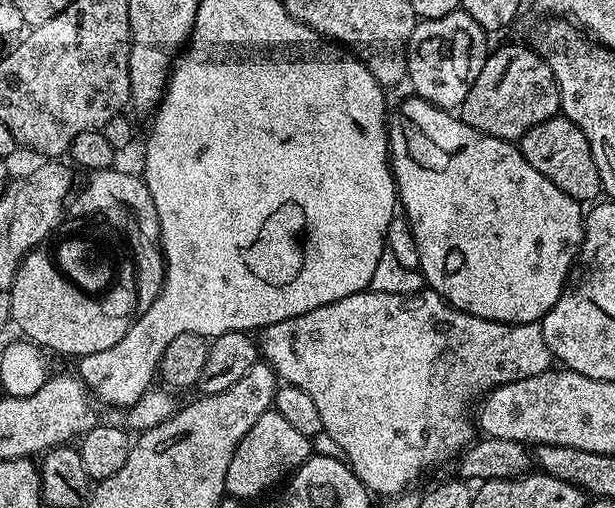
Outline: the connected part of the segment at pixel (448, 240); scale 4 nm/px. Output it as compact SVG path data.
M410 97L399 108L394 108L389 119L389 155L393 160L393 174L397 188L397 199L401 204L401 211L407 214L407 223L411 226L411 239L415 242L415 255L419 258L417 270L423 277L424 284L430 290L437 292L444 303L451 304L458 311L464 311L470 315L476 315L482 319L492 319L498 323L539 323L557 305L561 297L563 287L567 283L567 275L571 266L575 264L575 256L579 253L579 247L583 244L583 225L585 211L580 200L569 197L553 185L525 157L521 154L514 142L506 139L498 139L492 135L486 135L483 131L473 129L468 123L463 122L458 114L450 110L433 105L429 101L418 97Z

